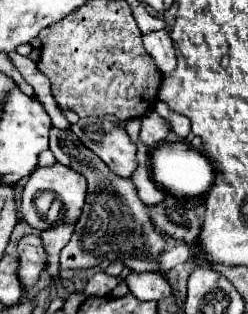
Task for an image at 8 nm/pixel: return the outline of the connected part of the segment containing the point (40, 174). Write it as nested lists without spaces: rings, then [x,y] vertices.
[[[60,163],[52,167],[36,167],[28,183],[22,191],[22,219],[34,227],[34,229],[46,229],[52,223],[48,223],[42,215],[38,215],[34,199],[38,191],[52,191],[62,199],[62,213],[60,221],[78,221],[86,197],[86,179],[72,171],[70,167],[64,167]]]

